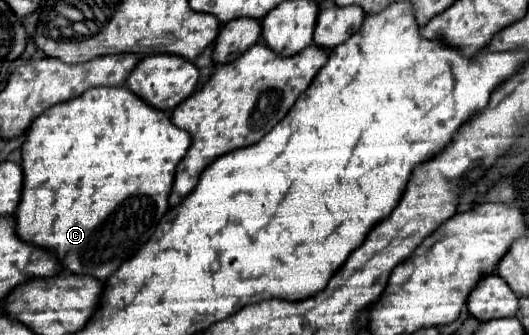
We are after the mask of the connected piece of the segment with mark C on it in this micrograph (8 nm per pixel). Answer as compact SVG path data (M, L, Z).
M126 86L90 88L82 96L60 102L38 116L22 144L24 190L16 218L16 232L22 240L52 248L64 270L106 280L118 264L124 264L150 240L162 216L170 208L168 198L174 172L192 144L192 136L176 128L166 112L150 108Z

